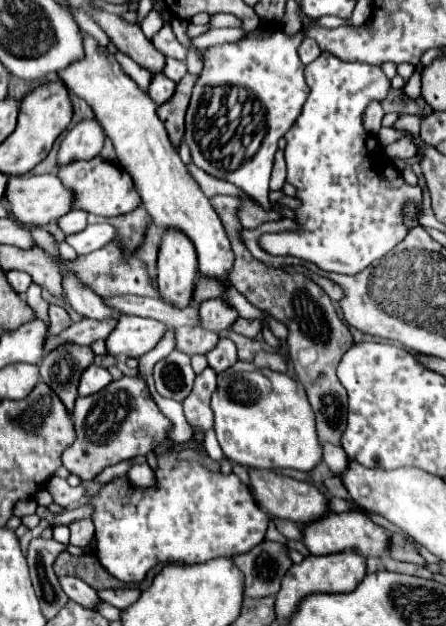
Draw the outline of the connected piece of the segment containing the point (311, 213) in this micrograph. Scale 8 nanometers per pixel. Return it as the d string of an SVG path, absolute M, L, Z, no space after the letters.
M322 53L316 61L312 61L310 65L306 65L306 83L308 83L308 87L310 87L310 95L308 95L308 99L306 99L306 103L304 103L304 107L302 107L302 113L300 113L300 117L294 121L294 125L290 127L290 131L284 135L286 137L286 151L284 151L284 155L286 155L286 165L288 165L288 177L286 177L286 183L290 183L290 185L294 185L296 187L296 199L300 201L300 207L294 211L296 213L296 217L294 217L294 221L296 221L296 229L294 231L280 231L280 233L264 233L260 239L258 239L258 245L268 253L268 255L292 255L292 257L298 257L298 259L302 259L302 261L310 261L310 263L314 263L318 269L322 269L322 271L328 271L328 273L346 273L346 275L354 275L354 273L360 273L364 267L368 267L372 261L376 261L376 259L380 259L380 257L384 257L388 251L392 251L406 235L408 235L408 225L404 223L404 207L408 205L408 203L414 203L416 205L416 209L418 209L418 213L416 213L416 219L420 217L420 213L422 213L422 187L420 185L408 185L406 181L404 181L404 177L400 175L400 171L396 169L396 165L392 163L392 159L384 153L384 149L382 149L382 145L378 143L378 139L374 137L374 135L370 135L370 133L366 133L364 131L364 125L362 125L362 117L364 117L364 111L366 111L366 107L368 107L368 103L372 103L372 101L384 101L386 99L386 95L388 95L388 91L390 91L390 79L382 73L382 69L380 67L370 67L368 63L346 63L346 61L340 61L340 59L334 59L334 55L326 55L326 53Z

